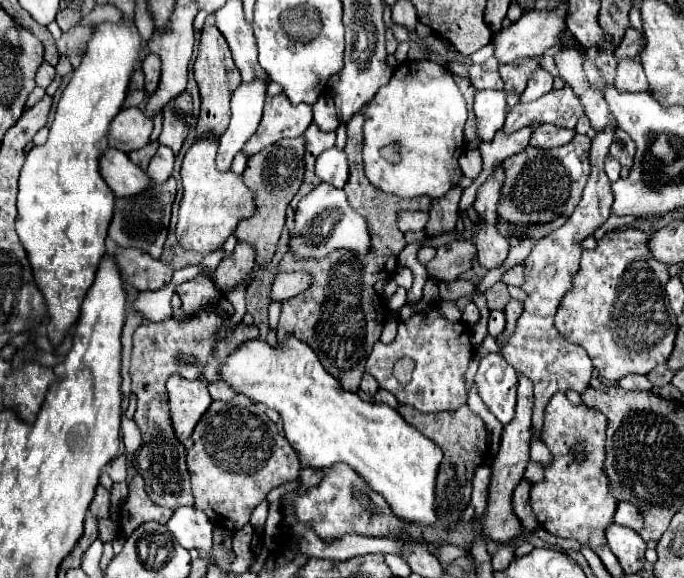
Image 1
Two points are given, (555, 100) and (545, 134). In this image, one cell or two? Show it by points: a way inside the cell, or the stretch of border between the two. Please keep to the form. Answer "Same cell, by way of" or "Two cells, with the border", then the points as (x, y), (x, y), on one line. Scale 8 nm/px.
Two cells, with the border (533, 127), (536, 127), (536, 125), (539, 124), (549, 123), (552, 125), (556, 125), (556, 127), (575, 130)

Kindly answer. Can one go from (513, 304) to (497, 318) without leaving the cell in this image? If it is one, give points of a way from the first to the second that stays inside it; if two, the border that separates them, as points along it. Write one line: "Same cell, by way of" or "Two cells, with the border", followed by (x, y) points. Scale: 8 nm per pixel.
Two cells, with the border (497, 339), (497, 337), (506, 328), (506, 314), (504, 313), (504, 311)

